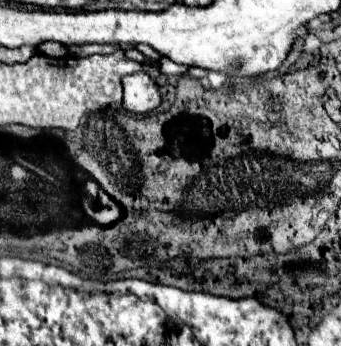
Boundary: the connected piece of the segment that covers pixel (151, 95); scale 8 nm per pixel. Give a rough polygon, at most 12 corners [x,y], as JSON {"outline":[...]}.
{"outline":[[142,70],[124,76],[122,108],[146,114],[160,104],[156,82]]}

